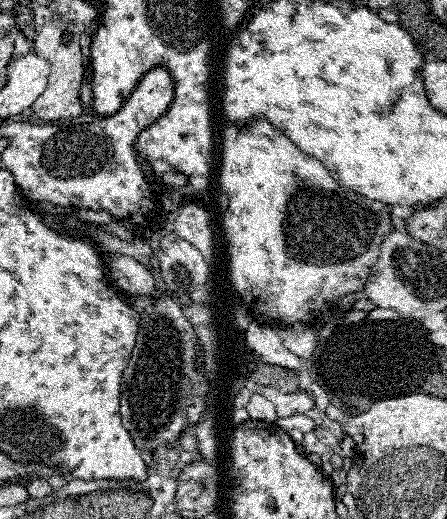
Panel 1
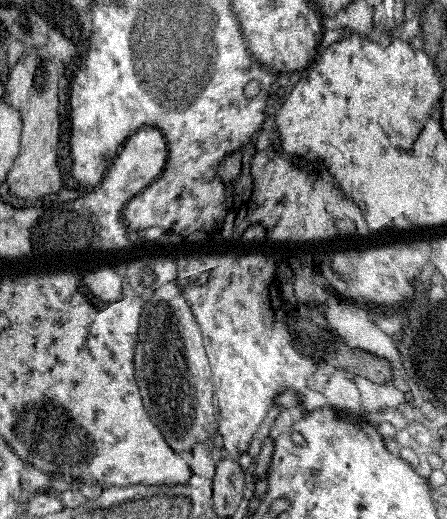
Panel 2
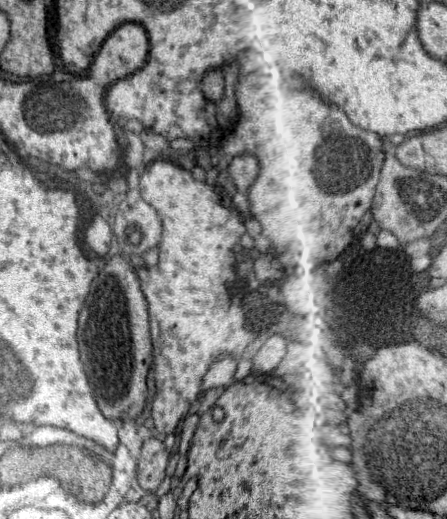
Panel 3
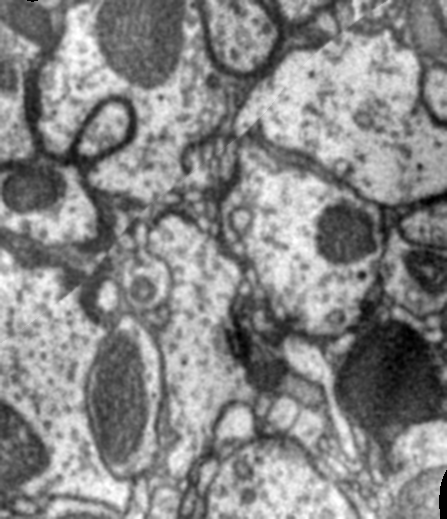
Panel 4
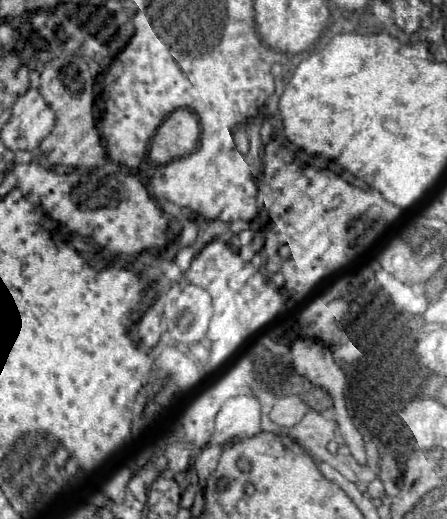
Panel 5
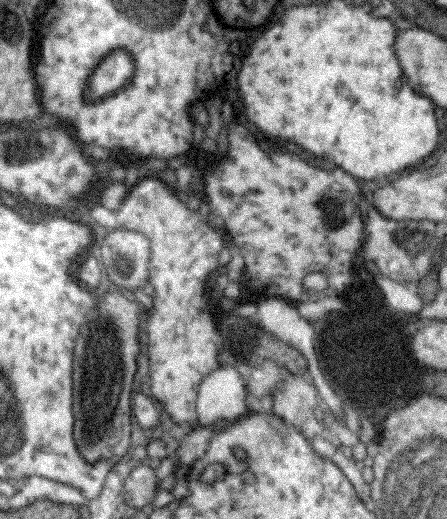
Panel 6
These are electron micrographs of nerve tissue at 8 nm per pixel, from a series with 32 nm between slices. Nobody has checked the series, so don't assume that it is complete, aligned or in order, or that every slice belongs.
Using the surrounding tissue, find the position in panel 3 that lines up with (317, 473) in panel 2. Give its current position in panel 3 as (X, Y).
(225, 444)

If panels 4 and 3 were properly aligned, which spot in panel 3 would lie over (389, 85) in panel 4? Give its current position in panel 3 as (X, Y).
(381, 16)

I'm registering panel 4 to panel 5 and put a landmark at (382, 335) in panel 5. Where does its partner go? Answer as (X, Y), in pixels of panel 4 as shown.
(396, 364)

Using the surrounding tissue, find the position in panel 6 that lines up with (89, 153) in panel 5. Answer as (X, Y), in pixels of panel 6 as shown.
(23, 103)

